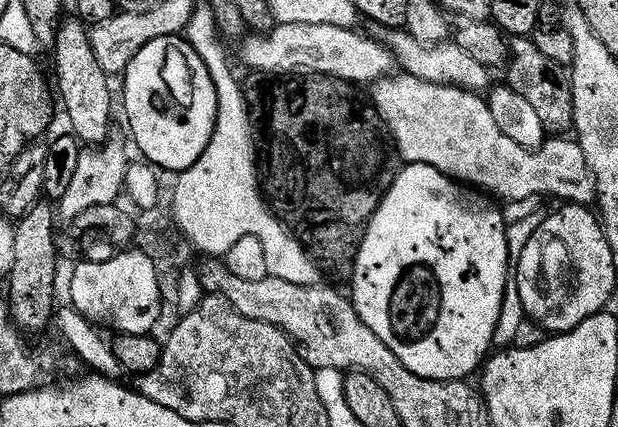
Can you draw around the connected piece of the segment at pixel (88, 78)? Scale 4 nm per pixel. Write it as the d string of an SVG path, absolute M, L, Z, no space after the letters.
M76 17L62 18L60 20L59 26L55 32L55 40L51 45L51 50L53 50L53 67L57 70L57 87L55 83L55 91L61 94L61 103L65 106L65 115L69 118L69 123L71 126L72 134L76 135L78 140L85 145L100 145L105 142L106 139L110 138L111 131L109 131L109 118L113 115L113 95L109 92L109 81L111 81L110 76L105 73L103 69L99 67L98 61L95 59L95 53L92 52L91 41L89 40L89 32L87 30L86 24L82 23L80 19Z

